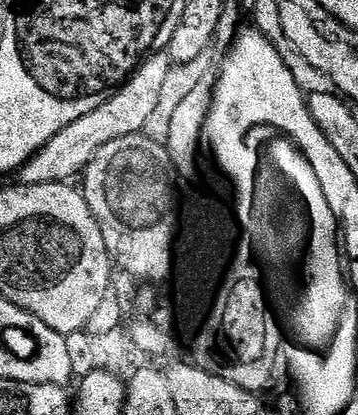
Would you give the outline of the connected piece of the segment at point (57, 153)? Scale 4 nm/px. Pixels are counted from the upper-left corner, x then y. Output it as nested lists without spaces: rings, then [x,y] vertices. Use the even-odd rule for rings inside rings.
[[[155,52],[139,65],[138,69],[130,75],[130,79],[100,108],[80,116],[80,120],[72,120],[68,128],[56,132],[52,140],[38,151],[20,171],[20,182],[24,186],[48,184],[49,182],[69,183],[83,173],[86,165],[104,148],[104,144],[112,144],[112,140],[120,140],[120,136],[132,136],[145,131],[148,119],[160,97],[164,79],[168,76],[172,63],[169,53]]]

